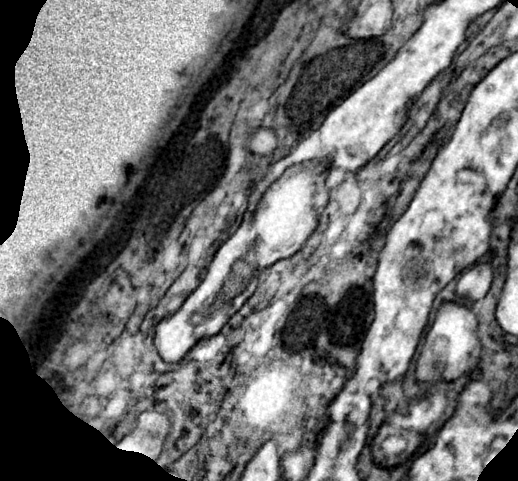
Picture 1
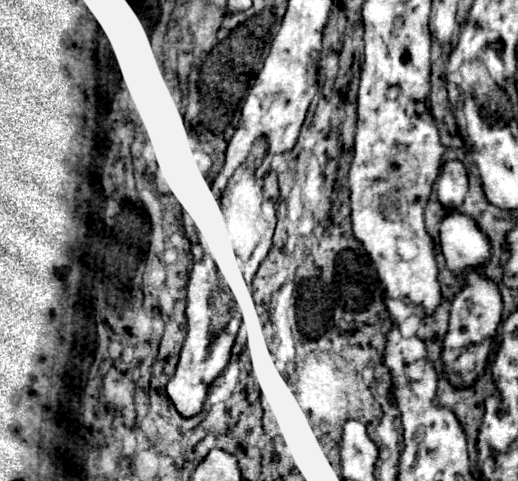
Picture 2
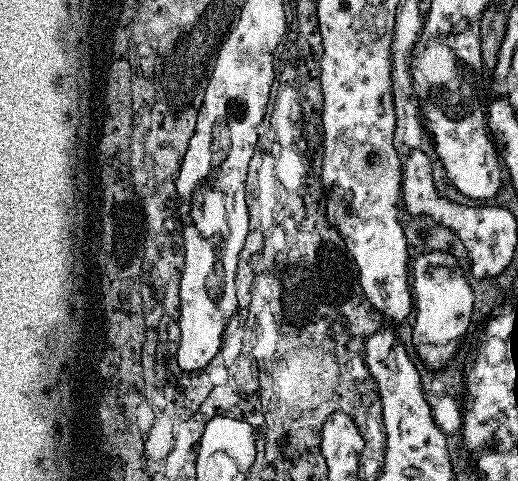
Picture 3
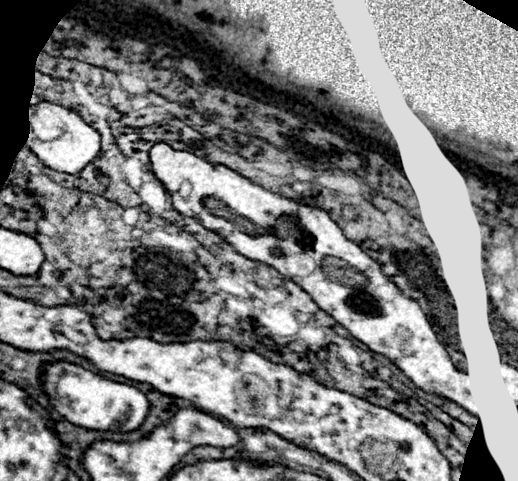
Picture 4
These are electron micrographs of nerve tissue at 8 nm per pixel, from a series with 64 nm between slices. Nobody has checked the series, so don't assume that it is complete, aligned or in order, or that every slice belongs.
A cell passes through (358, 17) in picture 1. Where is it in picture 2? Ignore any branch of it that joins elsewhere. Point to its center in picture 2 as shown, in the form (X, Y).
(239, 0)

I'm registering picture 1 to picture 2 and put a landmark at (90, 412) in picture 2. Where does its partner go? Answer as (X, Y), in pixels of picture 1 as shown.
(86, 305)

